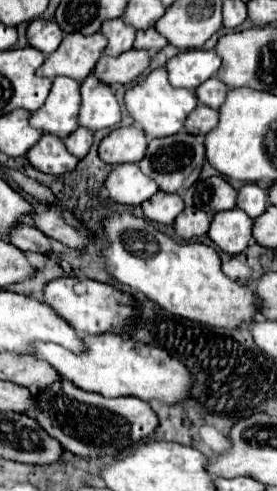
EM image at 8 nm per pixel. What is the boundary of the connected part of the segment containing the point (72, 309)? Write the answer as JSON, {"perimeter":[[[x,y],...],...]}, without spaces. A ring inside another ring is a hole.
{"perimeter":[[[60,277],[54,281],[48,281],[44,285],[44,301],[46,305],[60,315],[78,335],[98,335],[106,331],[116,331],[118,335],[124,335],[124,325],[130,323],[130,317],[136,313],[138,305],[126,291],[118,291],[112,285],[92,281],[92,279],[76,279],[76,277]]]}

